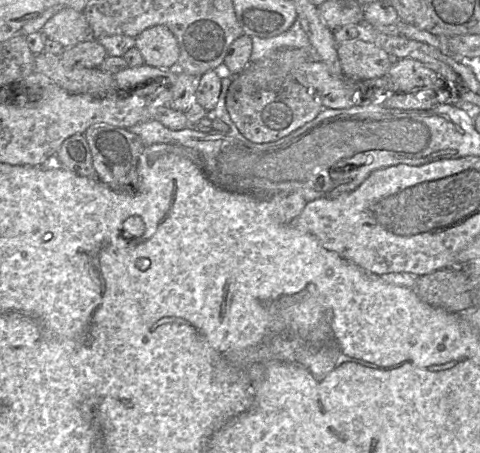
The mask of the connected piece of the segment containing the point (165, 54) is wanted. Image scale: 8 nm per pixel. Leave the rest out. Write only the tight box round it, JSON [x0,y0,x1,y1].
[135,25,180,70]

